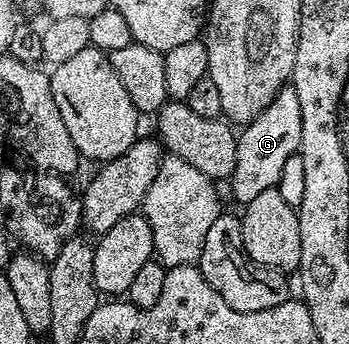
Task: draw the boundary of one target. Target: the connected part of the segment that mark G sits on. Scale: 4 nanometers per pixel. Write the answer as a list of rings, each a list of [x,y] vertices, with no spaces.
[[[286,83],[271,99],[271,103],[253,121],[240,130],[237,138],[237,169],[231,178],[233,197],[238,203],[255,199],[262,191],[275,189],[283,175],[283,166],[301,147],[301,116],[299,95]]]

